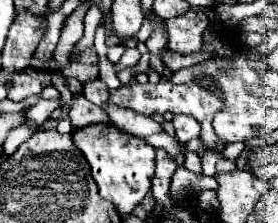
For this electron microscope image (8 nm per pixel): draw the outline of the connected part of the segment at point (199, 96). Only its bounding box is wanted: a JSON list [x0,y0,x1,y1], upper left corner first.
[109,81,227,153]

